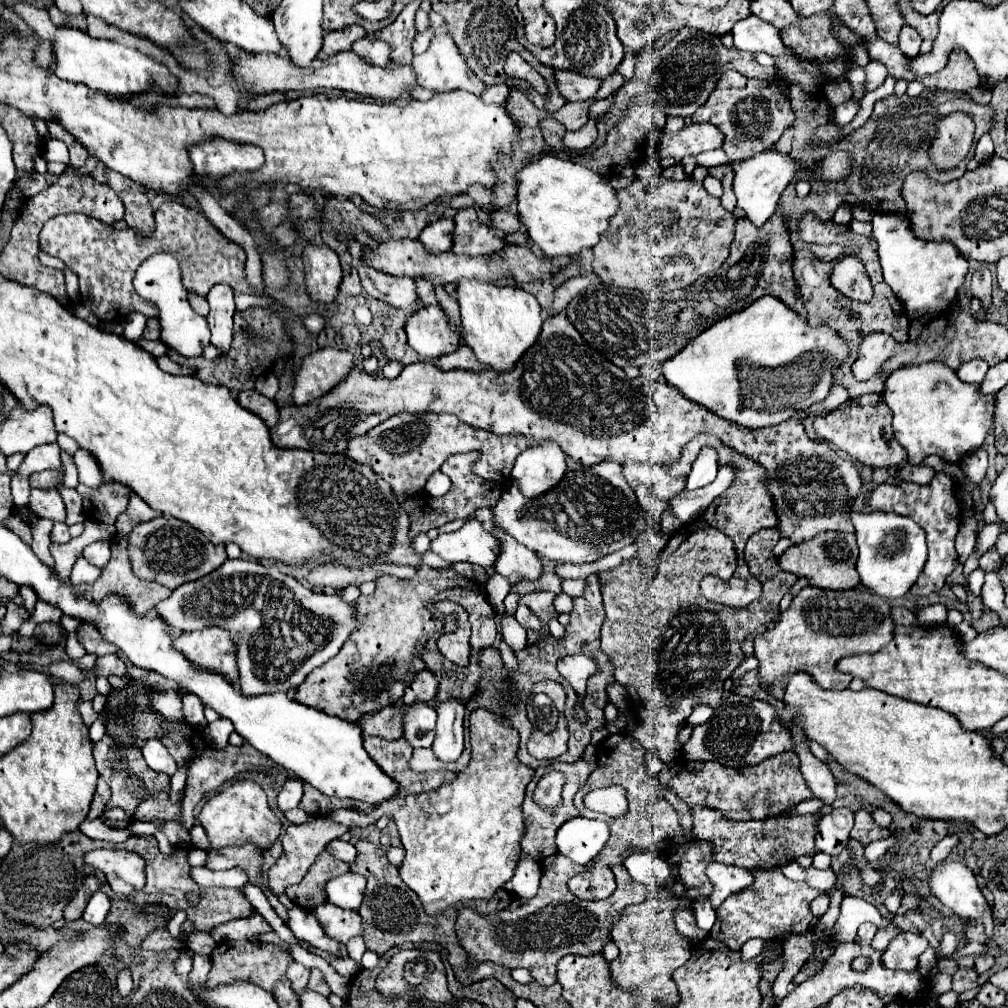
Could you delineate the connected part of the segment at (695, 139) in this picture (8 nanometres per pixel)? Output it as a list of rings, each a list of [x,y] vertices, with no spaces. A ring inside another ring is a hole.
[[[692,124],[686,126],[680,134],[660,136],[658,154],[660,158],[674,158],[680,162],[684,156],[696,156],[706,150],[722,148],[724,134],[712,124]]]

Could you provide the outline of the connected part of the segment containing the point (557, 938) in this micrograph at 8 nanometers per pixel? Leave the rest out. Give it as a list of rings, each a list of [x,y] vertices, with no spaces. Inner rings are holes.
[[[554,854],[548,856],[542,864],[542,886],[538,890],[538,894],[532,900],[520,900],[516,898],[508,908],[492,912],[488,916],[482,916],[478,912],[474,912],[472,908],[462,908],[458,910],[458,920],[456,920],[456,936],[460,940],[460,946],[468,952],[468,964],[480,964],[480,962],[494,962],[500,966],[508,966],[508,968],[526,968],[530,970],[532,978],[542,984],[542,986],[550,986],[556,982],[556,964],[562,956],[566,954],[596,954],[602,952],[602,944],[606,944],[610,940],[610,928],[616,922],[616,916],[620,916],[620,912],[628,906],[628,904],[636,904],[636,902],[644,902],[650,894],[648,888],[644,888],[642,884],[636,884],[626,868],[622,864],[612,866],[614,878],[616,878],[616,890],[608,900],[580,900],[576,898],[570,890],[568,890],[568,880],[578,874],[580,870],[584,870],[582,866],[574,864],[572,860],[568,860],[562,854]]]

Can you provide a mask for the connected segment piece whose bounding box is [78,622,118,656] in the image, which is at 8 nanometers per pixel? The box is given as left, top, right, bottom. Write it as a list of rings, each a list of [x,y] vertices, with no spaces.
[[[80,624],[78,628],[78,636],[82,636],[82,644],[86,648],[86,652],[94,652],[98,656],[106,654],[106,646],[108,646],[108,652],[118,652],[116,646],[110,646],[106,640],[102,640],[102,634],[98,632],[98,628],[94,624],[90,624],[90,628],[84,624]]]

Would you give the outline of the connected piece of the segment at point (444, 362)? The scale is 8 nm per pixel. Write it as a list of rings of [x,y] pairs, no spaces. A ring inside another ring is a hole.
[[[462,346],[460,350],[456,350],[454,354],[448,354],[448,356],[442,356],[438,358],[438,362],[434,362],[440,370],[448,370],[448,368],[464,368],[464,370],[474,370],[474,372],[480,372],[480,370],[488,370],[484,368],[484,364],[480,364],[474,356],[474,352],[468,348],[468,346]]]

